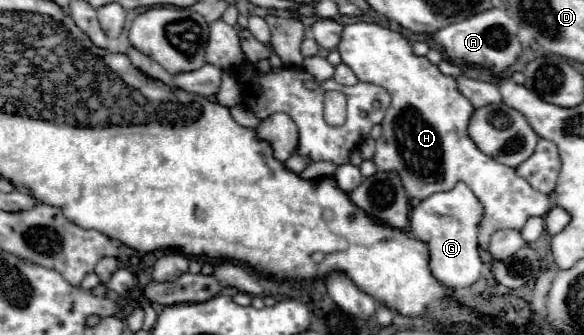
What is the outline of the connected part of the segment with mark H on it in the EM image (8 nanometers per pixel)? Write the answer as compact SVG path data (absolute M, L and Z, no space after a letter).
M352 23L342 31L338 51L360 81L382 85L392 95L390 109L382 121L384 133L376 141L374 163L380 171L398 171L410 197L426 199L464 181L484 205L484 221L480 225L482 249L488 247L494 231L522 229L528 217L544 217L552 209L550 197L534 191L514 167L498 163L476 147L468 135L474 105L456 89L454 77L444 75L426 57L414 55L412 45L402 33L376 23Z

